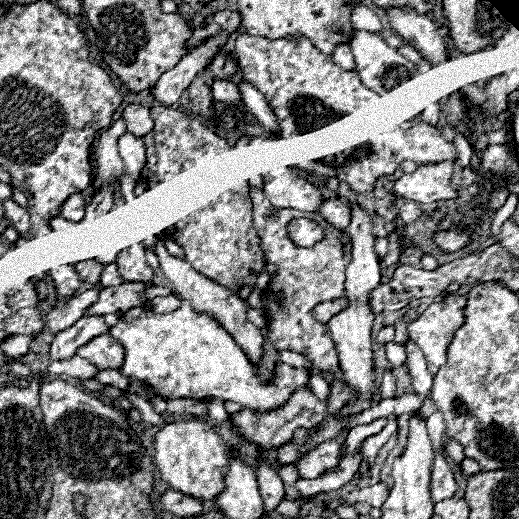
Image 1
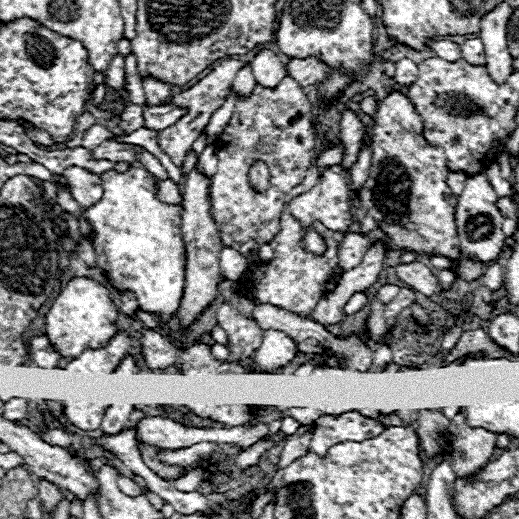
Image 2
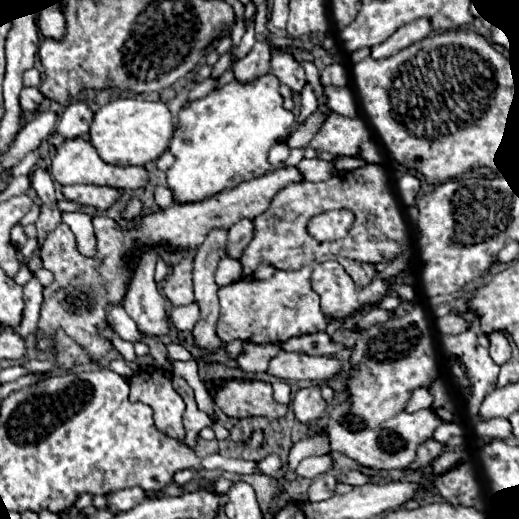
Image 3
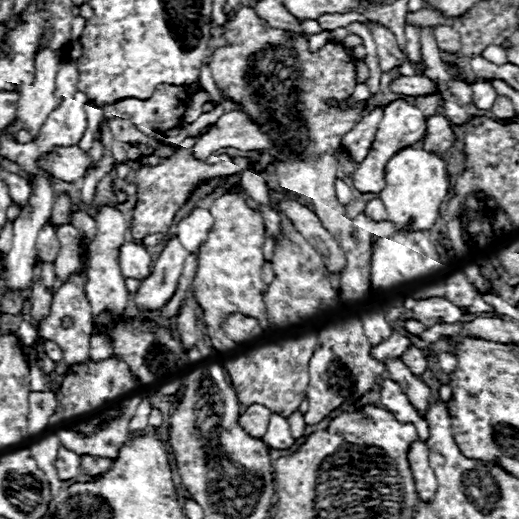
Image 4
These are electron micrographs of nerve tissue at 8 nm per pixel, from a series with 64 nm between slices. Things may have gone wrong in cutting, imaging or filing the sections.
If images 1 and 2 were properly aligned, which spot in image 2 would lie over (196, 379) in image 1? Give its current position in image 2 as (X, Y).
(135, 271)

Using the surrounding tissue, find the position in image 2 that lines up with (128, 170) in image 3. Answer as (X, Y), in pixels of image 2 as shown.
(120, 335)

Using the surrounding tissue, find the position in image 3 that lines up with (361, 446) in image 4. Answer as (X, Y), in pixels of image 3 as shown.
(391, 108)

